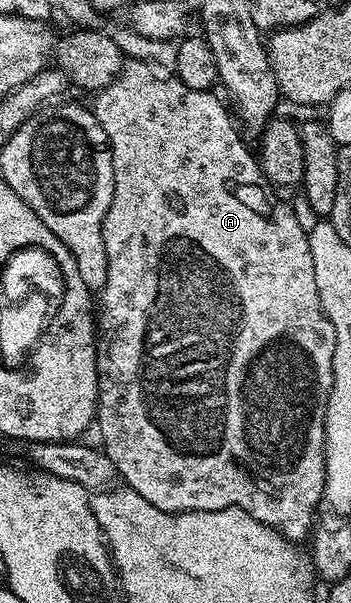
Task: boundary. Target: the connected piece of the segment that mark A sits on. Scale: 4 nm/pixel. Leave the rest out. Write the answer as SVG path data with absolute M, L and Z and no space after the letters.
M129 58L121 67L121 73L106 88L100 89L91 103L91 111L94 118L103 126L103 130L109 139L109 153L113 159L113 197L111 206L103 218L103 246L107 250L107 282L99 293L99 335L97 338L97 415L96 427L101 427L100 447L111 458L113 469L117 471L122 481L126 480L128 487L137 492L147 502L164 512L210 512L220 508L242 508L251 514L259 522L269 525L281 535L294 542L310 535L315 523L315 513L318 511L317 503L322 503L325 494L325 415L327 414L327 402L333 385L333 359L335 358L335 326L327 318L323 306L319 302L319 290L315 290L315 262L311 262L311 246L309 245L309 233L306 225L297 221L297 216L285 204L277 204L277 196L274 185L265 177L265 171L261 168L261 161L247 145L241 141L238 125L231 115L230 109L225 109L225 104L219 97L213 96L212 91L191 90L183 81L176 78L164 80L153 73L149 64L144 64L144 59Z

